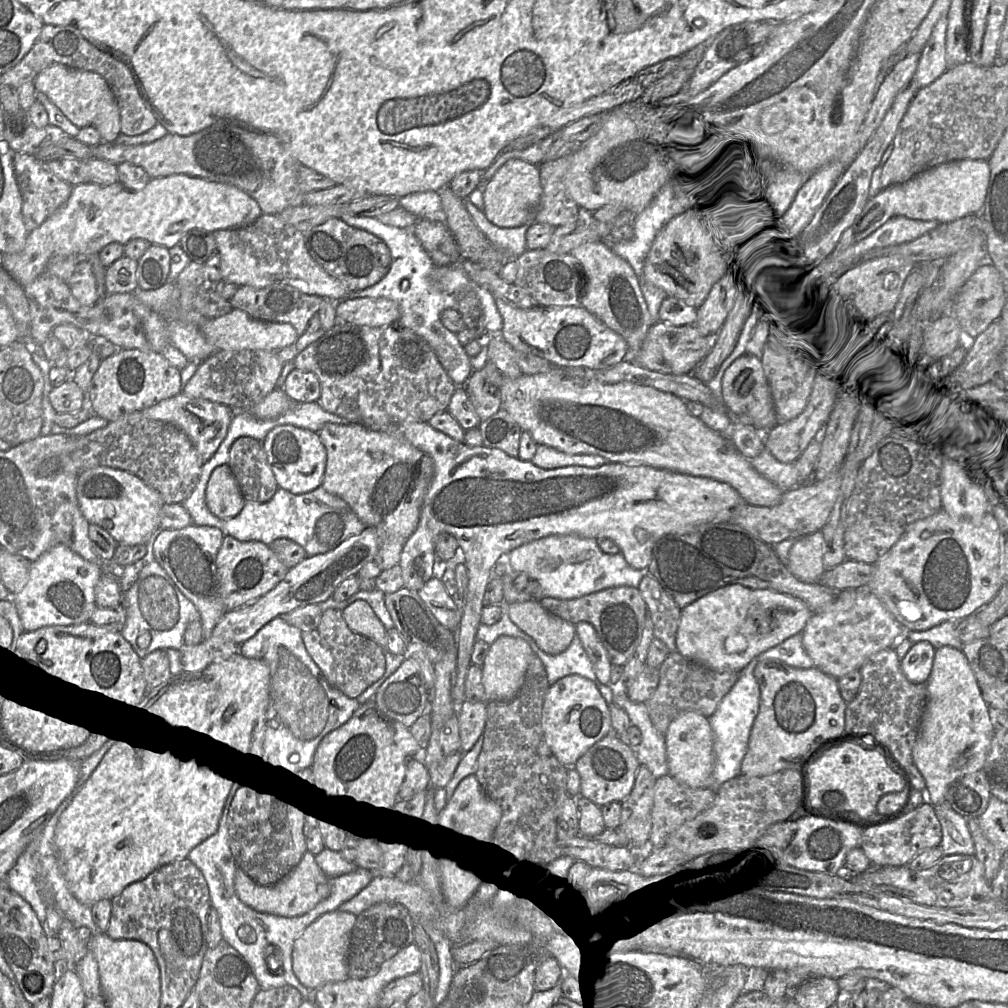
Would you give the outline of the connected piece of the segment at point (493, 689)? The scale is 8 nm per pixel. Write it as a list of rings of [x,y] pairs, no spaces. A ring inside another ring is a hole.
[[[500,636],[494,641],[482,666],[487,702],[506,702],[517,695],[533,655],[521,638]]]

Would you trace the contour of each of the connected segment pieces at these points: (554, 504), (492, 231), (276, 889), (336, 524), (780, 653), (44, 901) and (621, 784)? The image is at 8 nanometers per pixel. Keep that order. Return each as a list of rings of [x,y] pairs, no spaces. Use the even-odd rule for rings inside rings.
[[[404,422],[394,424],[385,430],[402,437],[415,448],[427,453],[434,460],[435,473],[424,497],[419,523],[406,541],[399,566],[404,587],[418,592],[434,577],[437,560],[435,546],[442,533],[454,536],[463,549],[464,564],[469,575],[468,593],[463,602],[463,615],[457,629],[457,668],[453,688],[455,714],[465,700],[465,680],[471,663],[476,634],[481,624],[483,600],[493,568],[502,562],[513,549],[533,540],[549,535],[573,535],[583,538],[609,538],[613,540],[627,564],[636,570],[646,570],[651,560],[654,544],[664,535],[683,534],[705,523],[727,523],[729,513],[746,504],[741,495],[729,484],[718,480],[692,476],[676,471],[655,468],[648,465],[629,465],[608,462],[598,467],[565,466],[543,469],[513,457],[498,448],[468,446],[446,434],[435,430],[428,422]]]
[[[464,199],[464,206],[478,229],[506,257],[516,259],[526,250],[525,235],[532,223],[515,228],[500,228],[492,224],[470,201]]]
[[[306,851],[299,864],[283,879],[271,886],[260,886],[237,867],[234,888],[239,900],[249,908],[280,917],[299,917],[312,910],[330,895],[330,878],[317,865],[315,856]]]
[[[203,481],[197,483],[182,502],[192,518],[192,524],[216,527],[224,536],[232,536],[241,542],[259,541],[270,545],[278,538],[287,538],[302,546],[308,556],[314,556],[334,550],[344,541],[361,534],[366,528],[343,499],[330,494],[321,486],[303,494],[292,494],[278,487],[269,501],[246,501],[241,512],[231,519],[220,519],[208,509],[205,502],[206,486],[207,483]]]
[[[802,632],[789,637],[781,644],[761,653],[756,658],[757,661],[780,661],[800,669],[814,667],[812,659],[803,647]]]
[[[73,795],[67,797],[43,824],[40,835],[21,853],[14,866],[8,871],[4,881],[10,890],[22,897],[31,906],[41,924],[46,920],[46,907],[53,905],[76,929],[85,927],[92,933],[102,933],[92,919],[90,906],[79,902],[70,892],[59,867],[59,860],[55,851],[55,828],[61,814],[71,803],[72,797]]]
[[[609,733],[591,746],[575,763],[580,775],[580,796],[602,807],[610,802],[622,802],[632,791],[640,763],[626,740]]]

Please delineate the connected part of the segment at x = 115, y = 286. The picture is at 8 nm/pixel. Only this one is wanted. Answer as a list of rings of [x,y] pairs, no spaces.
[[[122,255],[106,268],[106,294],[130,293],[138,287],[137,260]]]

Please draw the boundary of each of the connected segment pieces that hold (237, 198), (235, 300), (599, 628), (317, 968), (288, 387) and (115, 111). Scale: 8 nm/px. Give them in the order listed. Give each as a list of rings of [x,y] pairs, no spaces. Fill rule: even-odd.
[[[175,174],[165,177],[151,178],[139,189],[125,187],[121,182],[102,186],[91,182],[73,186],[70,197],[60,208],[51,214],[40,226],[28,232],[24,249],[18,253],[3,253],[2,266],[23,287],[30,284],[46,270],[50,259],[56,255],[75,255],[86,258],[99,251],[111,242],[125,245],[135,238],[147,240],[167,249],[177,245],[190,230],[214,232],[247,226],[254,223],[262,215],[262,210],[255,199],[242,190],[223,183]]]
[[[273,283],[265,288],[240,286],[229,301],[232,309],[242,310],[255,320],[289,323],[300,336],[306,332],[308,322],[318,313],[324,299],[316,295],[302,293],[287,284]]]
[[[630,586],[607,588],[567,600],[544,597],[540,600],[540,605],[573,625],[581,621],[590,623],[605,648],[610,662],[618,666],[624,666],[634,653],[647,617],[647,608],[638,589]]]
[[[337,909],[323,914],[295,940],[292,951],[292,969],[305,988],[316,991],[325,984],[348,978],[348,950],[356,920],[355,914]]]
[[[296,368],[288,374],[282,389],[293,403],[317,402],[321,393],[318,377]]]
[[[53,64],[42,70],[33,82],[35,89],[45,94],[74,125],[94,126],[102,142],[113,142],[120,134],[119,108],[110,86],[100,74]]]

